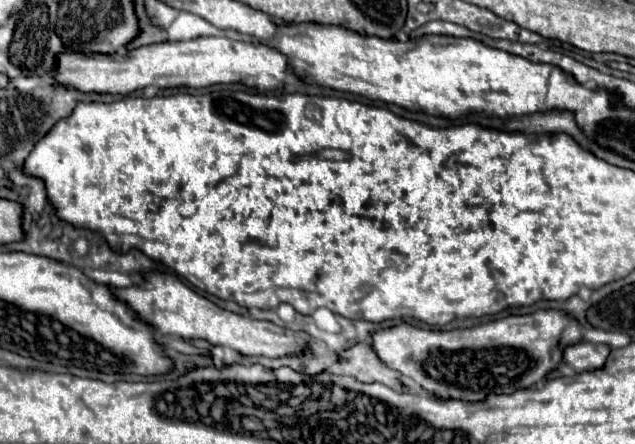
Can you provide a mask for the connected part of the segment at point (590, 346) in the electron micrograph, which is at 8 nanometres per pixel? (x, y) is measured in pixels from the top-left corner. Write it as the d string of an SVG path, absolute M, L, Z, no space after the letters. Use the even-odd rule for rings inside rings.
M579 342L563 350L563 362L567 362L575 372L601 368L607 356L609 356L609 346L593 342Z

